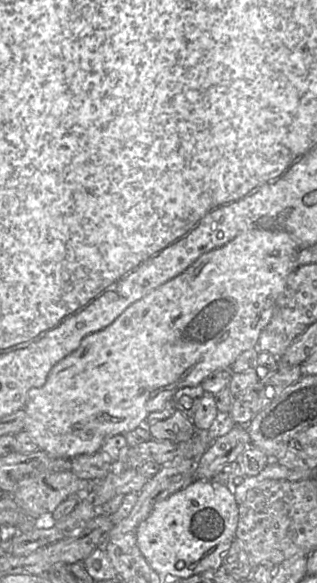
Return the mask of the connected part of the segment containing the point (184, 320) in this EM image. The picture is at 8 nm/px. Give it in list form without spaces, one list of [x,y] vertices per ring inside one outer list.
[[[256,229],[240,234],[222,247],[203,254],[183,273],[132,304],[112,324],[103,330],[85,337],[76,350],[58,361],[50,370],[45,383],[31,391],[24,407],[26,419],[23,430],[28,432],[39,450],[46,452],[52,457],[72,459],[78,455],[90,455],[100,451],[106,437],[126,434],[144,425],[147,416],[156,410],[162,409],[168,400],[173,400],[174,394],[179,389],[200,385],[204,379],[215,371],[230,369],[242,352],[256,347],[261,331],[269,323],[273,315],[276,300],[283,292],[288,276],[299,267],[297,264],[299,250],[301,249],[298,248],[291,235],[287,232]]]

